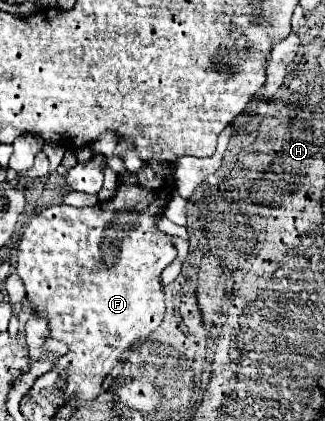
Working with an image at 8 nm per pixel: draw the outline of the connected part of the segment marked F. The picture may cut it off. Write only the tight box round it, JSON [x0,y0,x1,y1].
[17,161,177,403]

